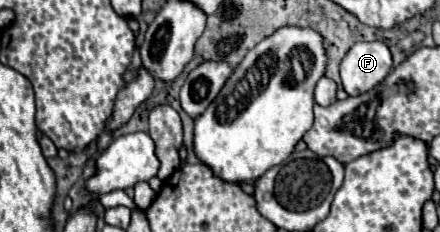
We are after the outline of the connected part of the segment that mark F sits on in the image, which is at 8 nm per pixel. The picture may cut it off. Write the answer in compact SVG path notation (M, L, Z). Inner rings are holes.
M384 41L354 43L340 63L340 77L348 95L360 95L378 85L392 67L392 53Z

